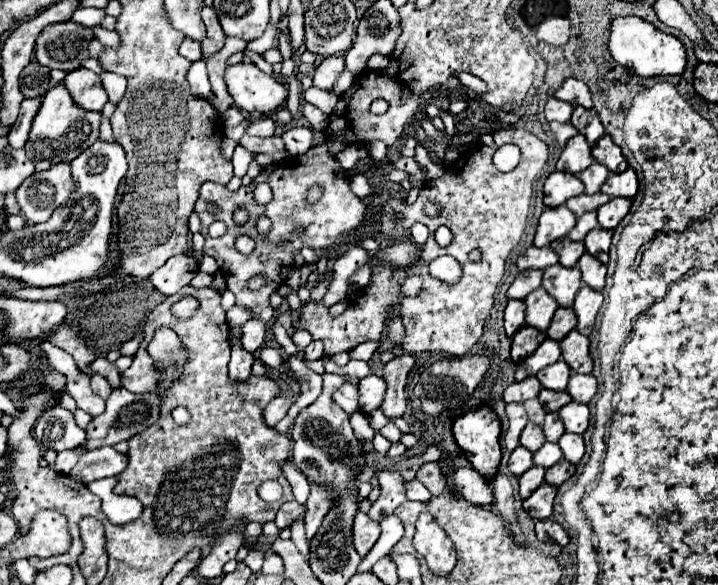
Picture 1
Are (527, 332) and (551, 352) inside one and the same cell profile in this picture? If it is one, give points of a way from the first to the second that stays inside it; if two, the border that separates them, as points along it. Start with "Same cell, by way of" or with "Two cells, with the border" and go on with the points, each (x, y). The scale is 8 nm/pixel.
Two cells, with the border (516, 366), (523, 363), (531, 353), (534, 353), (546, 339), (546, 336)

